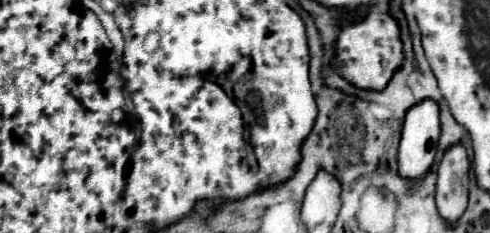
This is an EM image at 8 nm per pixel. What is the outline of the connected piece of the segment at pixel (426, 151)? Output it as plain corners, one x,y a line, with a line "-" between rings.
423,99
409,107
399,141
399,173
409,179
421,179
435,157
439,141
439,105

